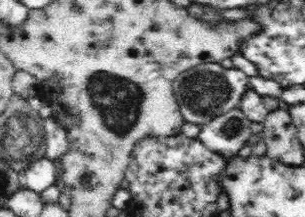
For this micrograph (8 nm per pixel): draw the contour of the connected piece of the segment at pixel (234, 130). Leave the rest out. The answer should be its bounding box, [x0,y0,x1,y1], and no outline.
[197,108,251,159]

